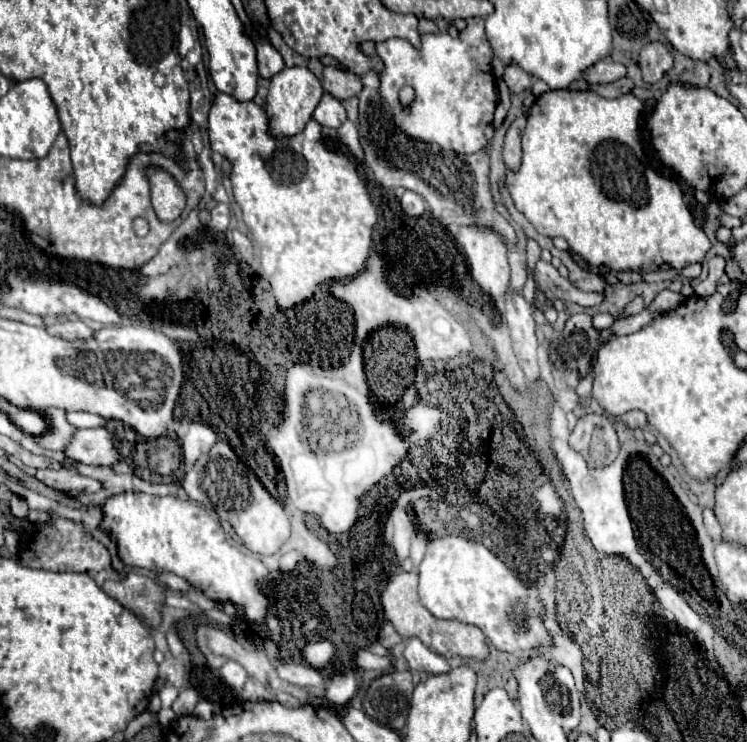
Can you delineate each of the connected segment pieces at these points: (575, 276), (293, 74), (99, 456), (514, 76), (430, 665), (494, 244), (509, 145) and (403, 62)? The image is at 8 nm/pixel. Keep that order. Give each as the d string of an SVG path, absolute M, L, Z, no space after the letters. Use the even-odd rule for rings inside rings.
M557 251L557 255L559 255L559 259L563 261L563 265L569 269L569 279L571 279L573 285L581 287L583 291L603 291L603 289L605 289L607 281L605 281L603 275L593 273L593 271L589 271L587 267L581 267L581 265L571 257L569 251Z
M287 67L275 77L271 77L271 87L267 95L267 117L271 135L295 135L303 131L303 127L311 121L315 107L319 105L319 99L323 97L323 85L321 81L307 69L307 67Z
M79 429L73 435L65 455L85 465L115 465L121 461L121 453L113 441L113 433L107 429Z
M515 65L505 67L503 81L507 83L511 93L525 93L531 87L531 75L527 75L527 71L523 71L521 67L515 67Z
M417 637L405 639L403 655L405 655L409 667L415 669L415 671L423 671L423 673L447 673L451 669L441 655L431 651Z
M459 227L457 243L463 247L469 263L469 273L481 285L481 289L485 289L493 297L505 293L509 287L509 263L503 237L497 231L491 231L491 227Z
M519 115L507 129L503 143L503 159L507 169L517 169L521 163L521 131L525 125L525 117Z
M481 17L467 19L467 29L461 31L457 37L451 37L449 33L425 35L421 37L421 49L415 49L405 39L387 39L377 45L377 53L385 63L379 93L393 107L393 117L397 127L401 127L409 137L437 143L439 147L451 149L455 153L477 153L487 145L485 127L493 121L497 91L495 91L495 77L489 65L493 59L493 51L485 37ZM403 85L411 85L415 89L415 99L409 105L403 105L399 101L399 89Z

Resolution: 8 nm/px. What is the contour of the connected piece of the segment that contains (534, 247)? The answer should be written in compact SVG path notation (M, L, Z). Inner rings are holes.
M528 239L527 247L526 247L526 264L527 264L527 272L529 274L533 273L533 270L540 259L541 248L539 244L532 240Z

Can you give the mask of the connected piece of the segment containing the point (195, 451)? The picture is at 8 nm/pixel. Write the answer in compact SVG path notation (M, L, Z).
M191 421L189 433L181 441L185 463L195 463L203 453L207 453L213 447L215 441L217 441L217 435L209 425L201 421Z

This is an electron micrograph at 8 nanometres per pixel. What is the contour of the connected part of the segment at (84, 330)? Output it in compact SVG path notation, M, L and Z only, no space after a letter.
M61 321L55 323L51 327L47 327L47 331L55 337L67 339L67 341L75 341L75 339L89 339L95 331L89 329L83 321Z

